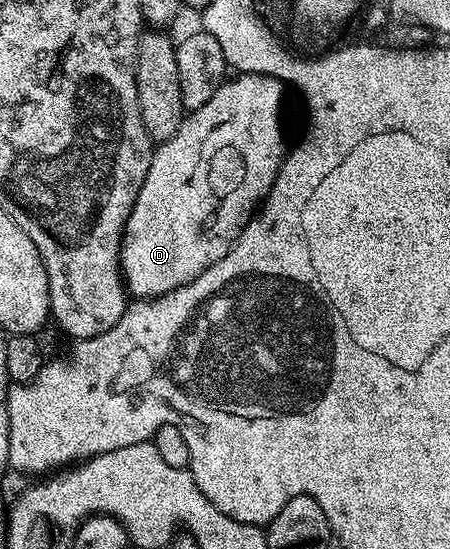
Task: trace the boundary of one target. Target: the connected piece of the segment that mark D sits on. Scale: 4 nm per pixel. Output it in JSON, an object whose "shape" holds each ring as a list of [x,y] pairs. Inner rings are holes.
{"shape":[[[239,74],[228,79],[217,90],[217,94],[205,102],[205,106],[188,111],[184,115],[179,130],[173,134],[173,138],[162,141],[151,153],[151,165],[149,174],[145,174],[145,182],[137,194],[137,202],[127,219],[127,225],[123,228],[123,243],[119,245],[119,267],[123,273],[124,285],[132,297],[150,298],[163,296],[174,288],[185,286],[197,279],[202,272],[209,270],[209,266],[216,264],[235,245],[235,240],[241,234],[241,230],[251,221],[257,209],[265,199],[265,193],[271,188],[272,180],[277,178],[279,168],[283,165],[285,147],[283,148],[283,81],[272,76],[252,76]]]}

